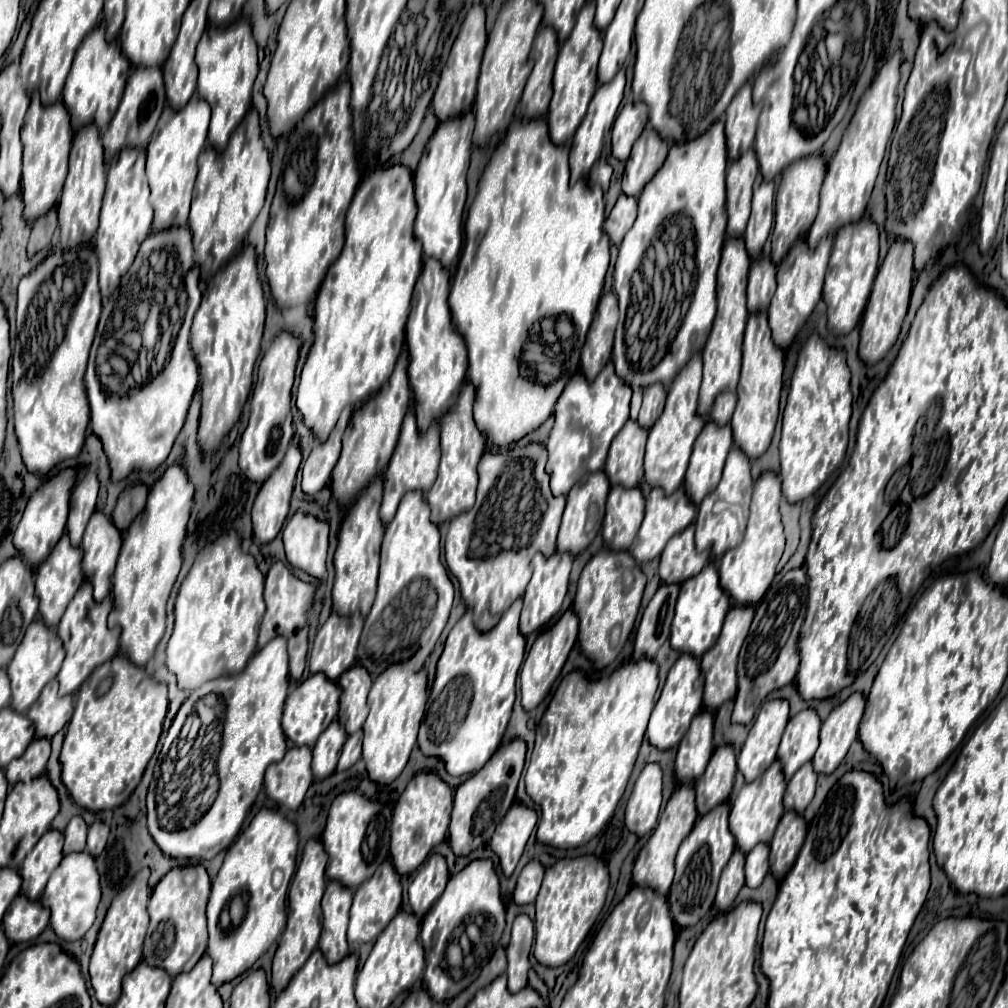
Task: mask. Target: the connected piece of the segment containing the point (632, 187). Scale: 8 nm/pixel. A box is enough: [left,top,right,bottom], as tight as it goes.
[623,127,669,197]

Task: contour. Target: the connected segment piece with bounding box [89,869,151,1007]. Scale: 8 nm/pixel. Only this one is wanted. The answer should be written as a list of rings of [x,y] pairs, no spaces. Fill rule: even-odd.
[[[143,869],[111,903],[105,921],[101,925],[91,963],[89,963],[89,973],[91,973],[91,983],[95,989],[95,997],[99,999],[101,1005],[113,1007],[117,999],[121,997],[121,985],[123,977],[131,973],[143,959],[143,939],[149,927],[149,915],[147,915],[147,901],[151,897],[151,889],[147,885],[149,871]]]

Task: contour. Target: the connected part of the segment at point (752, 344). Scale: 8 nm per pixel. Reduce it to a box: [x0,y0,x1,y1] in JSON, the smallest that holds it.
[733,313,783,459]

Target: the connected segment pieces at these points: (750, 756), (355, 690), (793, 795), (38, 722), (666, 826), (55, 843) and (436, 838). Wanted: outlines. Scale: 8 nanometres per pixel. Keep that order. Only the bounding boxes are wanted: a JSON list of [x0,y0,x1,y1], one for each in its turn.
[[737,701,789,781],[337,665,373,735],[783,763,817,815],[27,681,73,739],[633,783,697,895],[19,831,63,901],[391,773,453,875]]

